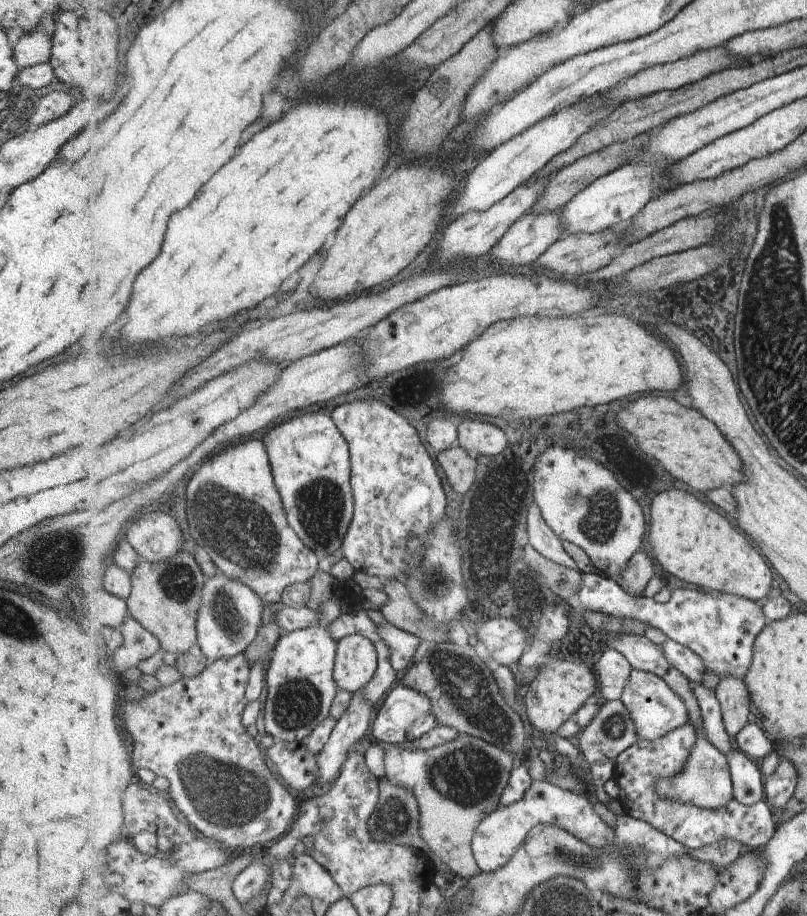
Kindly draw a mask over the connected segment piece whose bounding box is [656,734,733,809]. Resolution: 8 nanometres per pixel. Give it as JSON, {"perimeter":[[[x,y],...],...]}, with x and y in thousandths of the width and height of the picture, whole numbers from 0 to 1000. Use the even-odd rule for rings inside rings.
{"perimeter":[[[866,801],[865,812],[861,813],[850,840],[835,850],[814,852],[813,860],[822,871],[859,877],[872,883],[893,882],[908,873],[908,854],[901,826],[881,809]]]}

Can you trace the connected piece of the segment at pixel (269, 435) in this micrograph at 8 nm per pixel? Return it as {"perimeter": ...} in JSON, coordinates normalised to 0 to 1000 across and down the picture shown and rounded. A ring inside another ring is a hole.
{"perimeter":[[[388,448],[336,467],[330,474],[323,475],[323,480],[330,485],[340,514],[341,529],[351,544],[357,570],[363,579],[395,609],[405,606],[421,607],[430,579],[439,566],[440,544],[435,529],[434,484],[420,469],[419,463],[406,452]]]}

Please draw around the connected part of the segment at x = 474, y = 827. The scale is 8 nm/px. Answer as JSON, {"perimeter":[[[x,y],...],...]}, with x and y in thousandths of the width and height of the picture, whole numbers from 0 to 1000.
{"perimeter":[[[577,800],[533,819],[487,813],[478,820],[478,848],[487,858],[508,864],[517,871],[519,910],[532,928],[561,950],[568,964],[577,964],[596,952],[585,918],[597,898],[621,882],[623,865],[637,841],[637,826],[601,806]]]}

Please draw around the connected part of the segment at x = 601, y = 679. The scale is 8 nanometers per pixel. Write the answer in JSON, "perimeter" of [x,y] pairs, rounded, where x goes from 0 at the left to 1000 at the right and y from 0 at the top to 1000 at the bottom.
{"perimeter":[[[755,705],[747,709],[746,716],[737,728],[747,766],[771,762],[784,730],[777,717],[765,709]]]}

